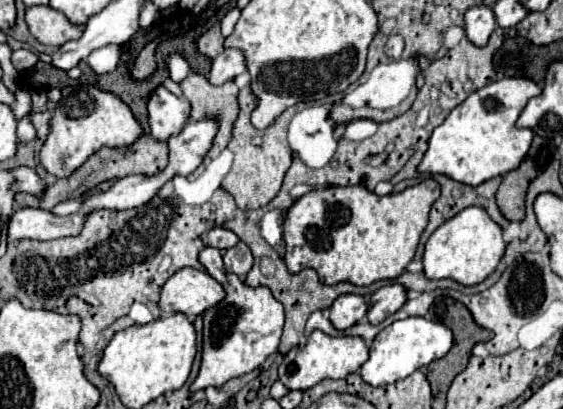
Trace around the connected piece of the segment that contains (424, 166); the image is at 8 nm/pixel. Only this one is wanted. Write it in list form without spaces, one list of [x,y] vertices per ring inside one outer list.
[[[505,77],[501,81],[485,85],[483,89],[477,89],[461,105],[457,105],[433,131],[429,149],[417,169],[421,173],[447,175],[471,187],[517,169],[529,151],[533,131],[517,129],[515,121],[525,103],[539,93],[539,85],[527,77]]]

